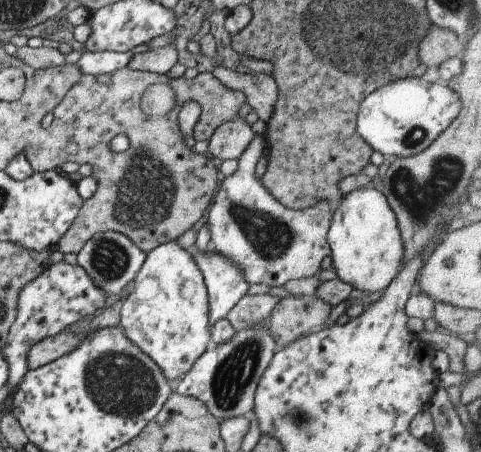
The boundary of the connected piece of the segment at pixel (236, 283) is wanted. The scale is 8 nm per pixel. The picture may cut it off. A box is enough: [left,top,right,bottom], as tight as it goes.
[187,246,249,329]

